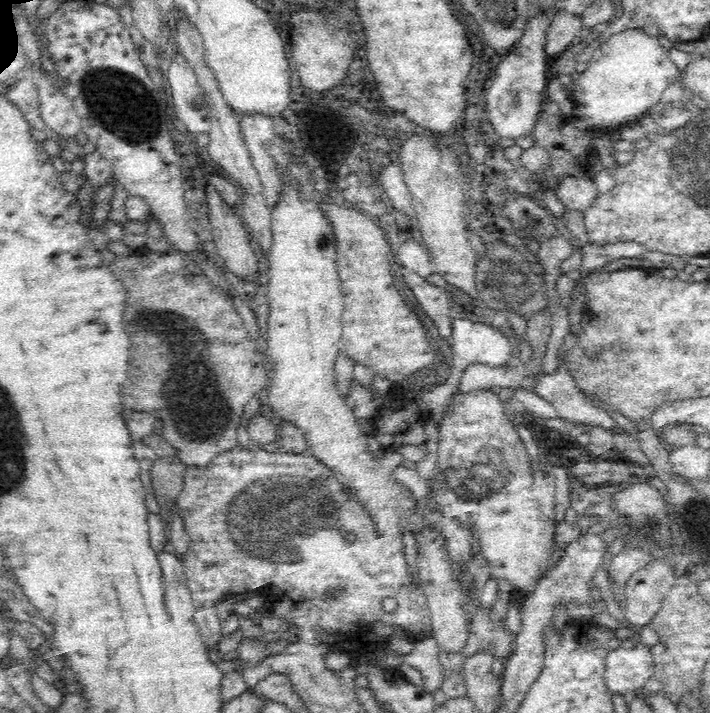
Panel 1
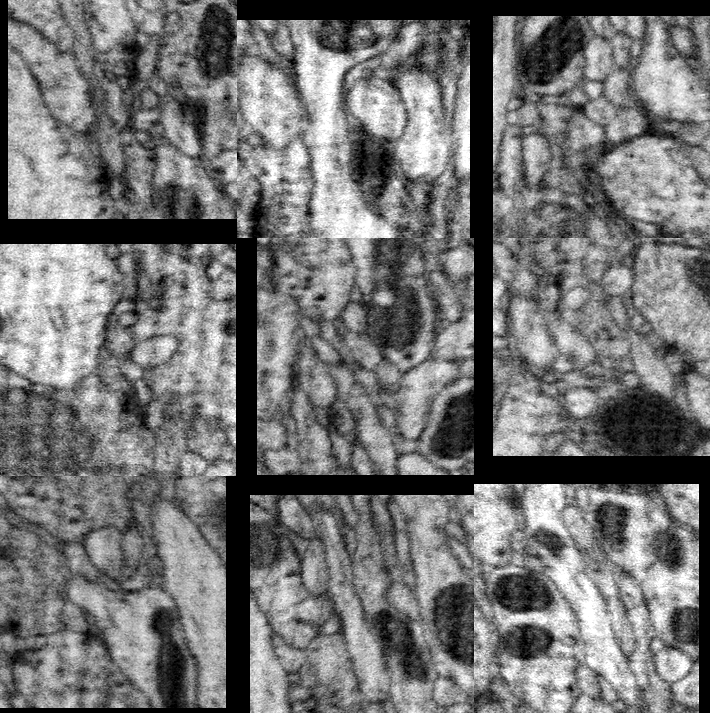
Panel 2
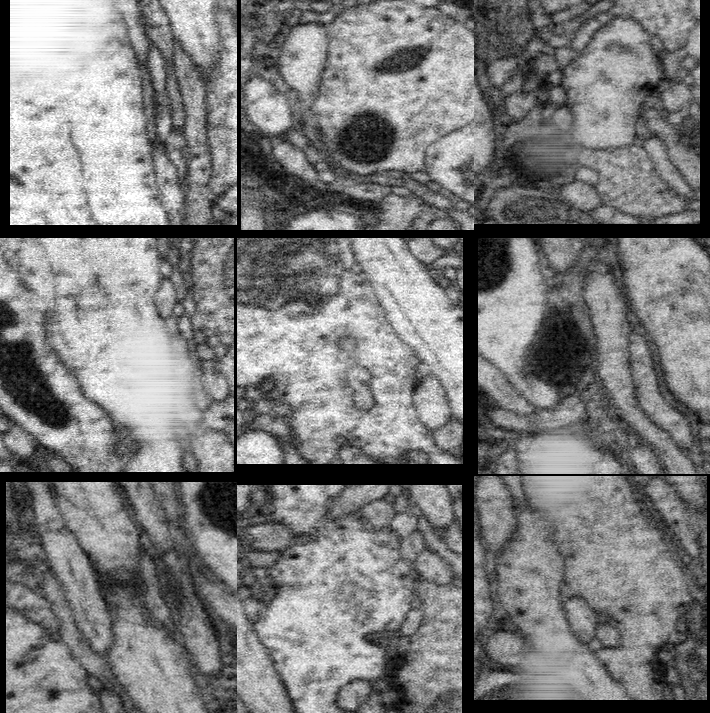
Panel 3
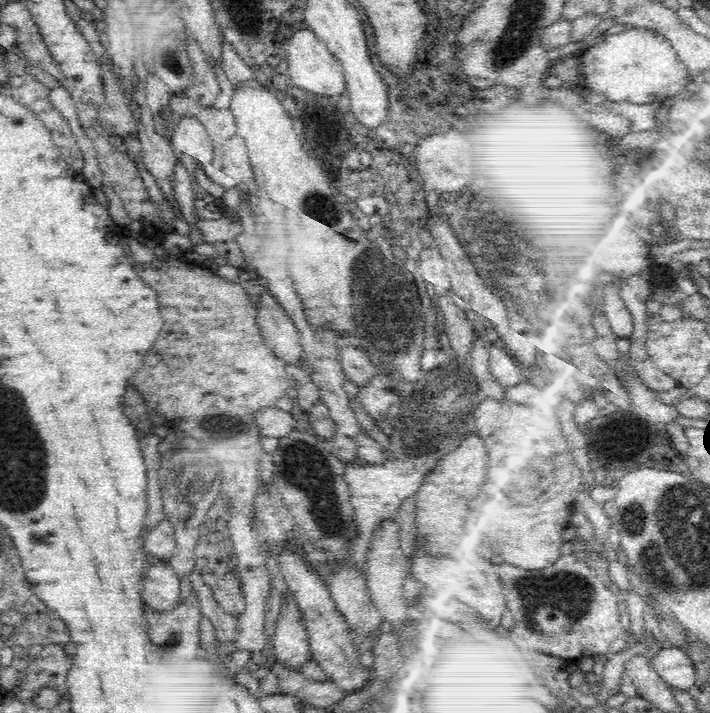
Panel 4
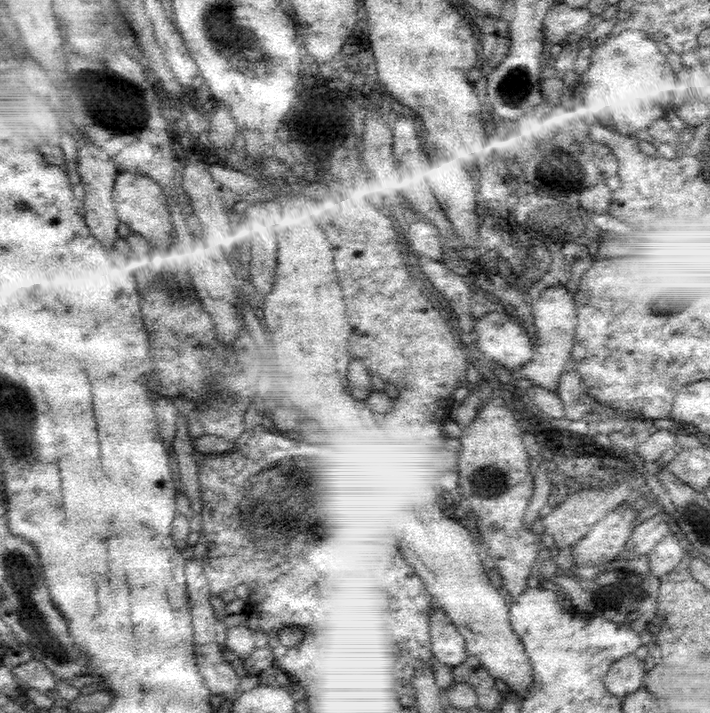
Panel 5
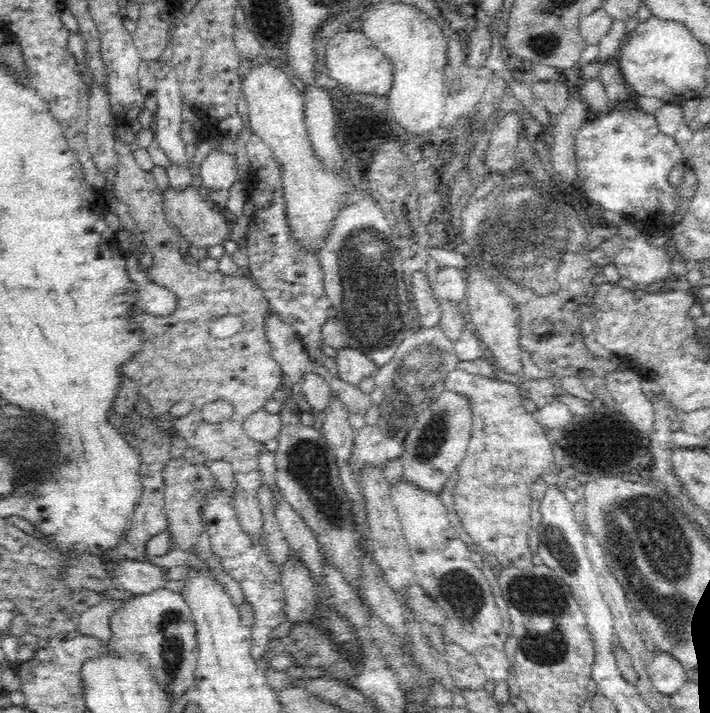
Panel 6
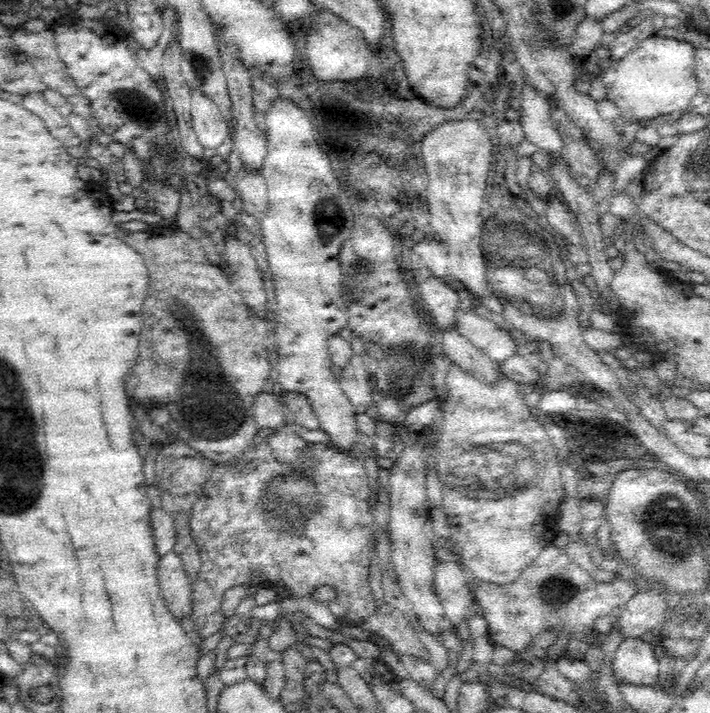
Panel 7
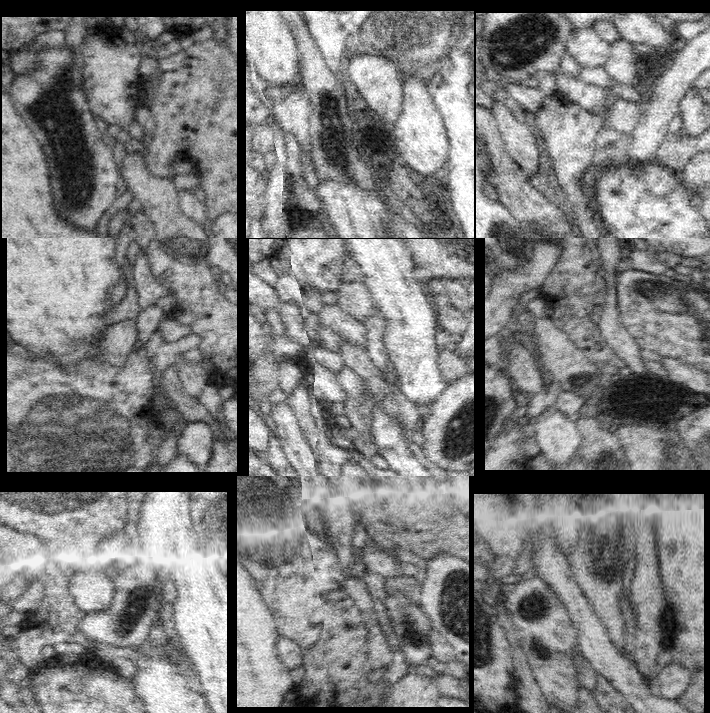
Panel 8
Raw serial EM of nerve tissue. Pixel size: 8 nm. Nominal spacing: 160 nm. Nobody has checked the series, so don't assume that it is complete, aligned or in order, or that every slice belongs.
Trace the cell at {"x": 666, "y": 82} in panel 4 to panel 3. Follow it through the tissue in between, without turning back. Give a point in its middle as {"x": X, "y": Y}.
{"x": 605, "y": 87}

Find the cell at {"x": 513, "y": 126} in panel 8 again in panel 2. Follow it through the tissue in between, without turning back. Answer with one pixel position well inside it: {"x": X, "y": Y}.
{"x": 538, "y": 158}

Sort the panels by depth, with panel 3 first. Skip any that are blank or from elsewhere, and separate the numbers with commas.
3, 5, 1, 7, 4, 6, 2, 8

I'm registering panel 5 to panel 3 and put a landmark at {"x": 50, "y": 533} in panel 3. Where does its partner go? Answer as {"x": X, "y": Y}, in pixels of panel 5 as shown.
{"x": 36, "y": 53}

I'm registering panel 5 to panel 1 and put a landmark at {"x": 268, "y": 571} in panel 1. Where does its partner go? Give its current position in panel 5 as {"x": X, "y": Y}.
{"x": 291, "y": 563}

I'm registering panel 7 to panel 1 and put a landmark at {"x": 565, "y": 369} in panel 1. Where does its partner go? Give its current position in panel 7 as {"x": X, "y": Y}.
{"x": 580, "y": 362}

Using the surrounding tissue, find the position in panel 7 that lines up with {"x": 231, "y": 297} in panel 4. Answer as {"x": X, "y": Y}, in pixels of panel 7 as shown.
{"x": 215, "y": 269}

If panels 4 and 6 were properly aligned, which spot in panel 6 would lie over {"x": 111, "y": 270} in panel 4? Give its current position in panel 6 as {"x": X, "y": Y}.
{"x": 103, "y": 272}

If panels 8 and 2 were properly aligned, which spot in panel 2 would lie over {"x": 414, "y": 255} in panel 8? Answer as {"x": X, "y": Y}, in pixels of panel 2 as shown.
{"x": 417, "y": 257}

